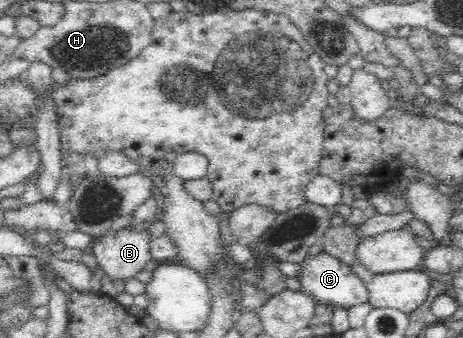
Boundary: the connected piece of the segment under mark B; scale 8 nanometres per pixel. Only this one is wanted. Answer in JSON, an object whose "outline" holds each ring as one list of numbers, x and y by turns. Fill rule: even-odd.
{"outline":[[128,225,97,238,90,251,111,281,126,282,153,265,151,239,147,228]]}

